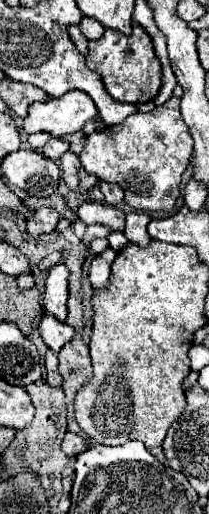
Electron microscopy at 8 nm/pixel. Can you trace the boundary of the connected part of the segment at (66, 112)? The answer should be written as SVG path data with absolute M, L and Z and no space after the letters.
M80 90L66 92L58 98L48 98L46 102L30 104L28 116L24 118L24 132L48 132L52 138L62 138L66 134L82 130L82 126L96 116L96 106Z

